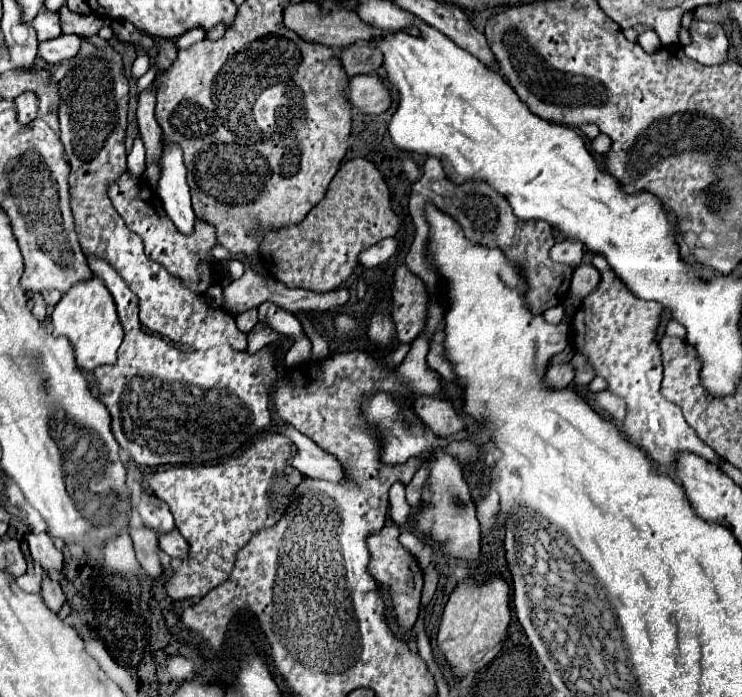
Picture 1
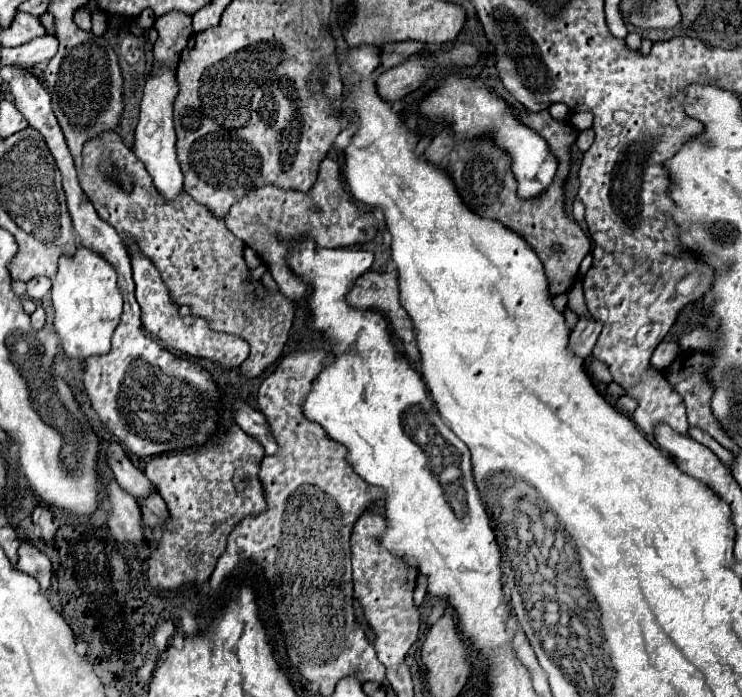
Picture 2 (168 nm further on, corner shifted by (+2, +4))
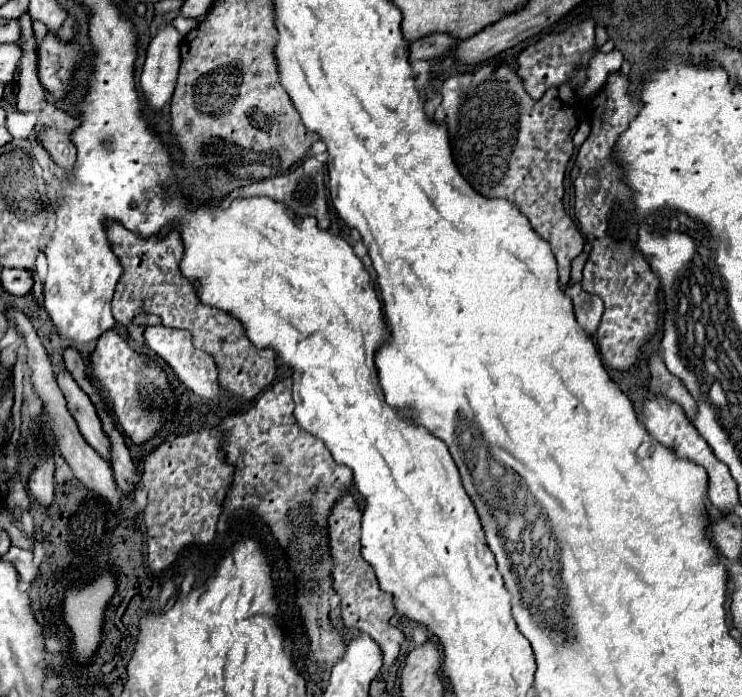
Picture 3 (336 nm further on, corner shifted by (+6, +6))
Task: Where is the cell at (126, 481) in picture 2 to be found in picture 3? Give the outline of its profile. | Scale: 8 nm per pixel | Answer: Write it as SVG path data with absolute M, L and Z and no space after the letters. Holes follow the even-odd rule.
M59 367L57 371L57 385L61 387L65 399L67 399L67 409L73 413L73 419L77 421L77 427L85 441L103 457L109 461L109 439L105 437L101 429L101 421L89 401L89 397L81 391L81 387L75 383L75 379L69 375L65 367Z

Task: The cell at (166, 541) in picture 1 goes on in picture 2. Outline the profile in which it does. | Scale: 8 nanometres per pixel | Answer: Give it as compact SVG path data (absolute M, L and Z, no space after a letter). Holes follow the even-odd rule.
M153 493L151 497L147 497L145 501L139 503L141 505L141 513L143 513L143 523L147 527L151 525L159 525L161 529L167 525L169 519L169 511L165 501L159 497L159 493Z

